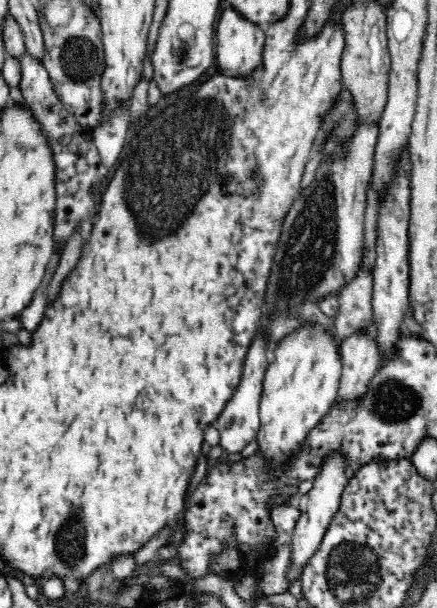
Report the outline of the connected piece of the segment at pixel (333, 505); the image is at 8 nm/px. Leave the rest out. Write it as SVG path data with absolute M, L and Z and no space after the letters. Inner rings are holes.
M340 451L329 453L327 459L323 461L323 467L319 469L319 475L313 479L312 489L297 501L297 507L301 510L301 517L296 521L297 525L293 531L291 543L291 546L293 546L291 550L292 567L288 573L290 584L302 576L305 566L311 556L319 550L327 528L329 528L333 517L340 509L341 495L343 495L343 490L348 481L346 476L347 467L349 467L348 461Z

